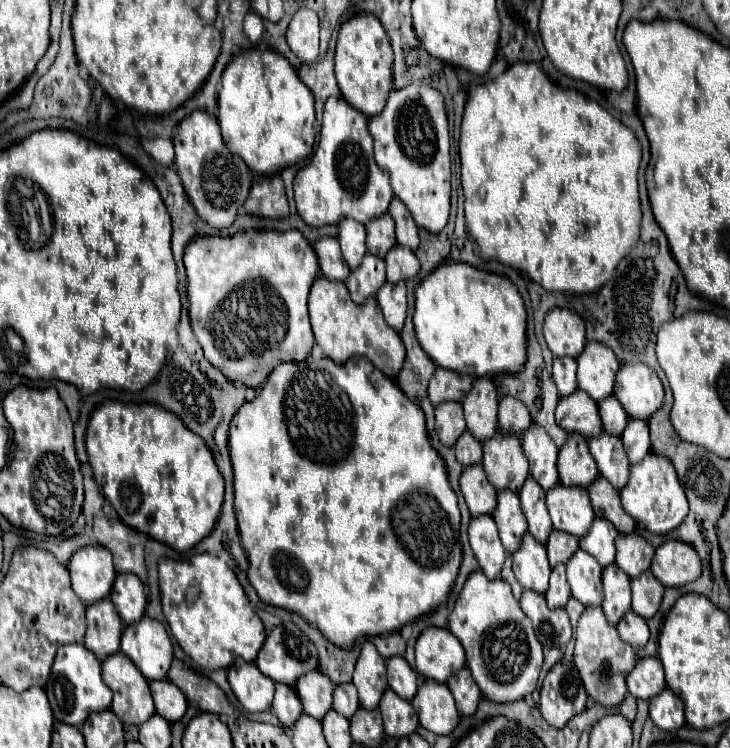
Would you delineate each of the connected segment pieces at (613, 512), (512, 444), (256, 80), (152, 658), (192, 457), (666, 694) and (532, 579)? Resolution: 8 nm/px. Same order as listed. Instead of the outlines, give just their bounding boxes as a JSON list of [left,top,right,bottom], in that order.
[[587,476,635,534],[483,432,529,492],[219,50,315,174],[121,616,173,680],[85,401,223,550],[649,688,685,730],[511,532,551,594]]

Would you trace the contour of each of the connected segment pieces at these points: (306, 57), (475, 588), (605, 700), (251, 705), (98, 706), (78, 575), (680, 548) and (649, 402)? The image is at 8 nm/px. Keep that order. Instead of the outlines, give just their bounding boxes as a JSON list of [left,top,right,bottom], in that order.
[[287,8,319,62],[447,570,543,702],[575,606,637,706],[227,660,275,712],[45,644,113,726],[67,546,115,604],[651,540,701,586],[615,364,663,420]]

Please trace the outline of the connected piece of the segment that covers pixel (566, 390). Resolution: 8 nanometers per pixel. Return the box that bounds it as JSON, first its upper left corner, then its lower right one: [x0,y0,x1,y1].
[553,358,577,396]

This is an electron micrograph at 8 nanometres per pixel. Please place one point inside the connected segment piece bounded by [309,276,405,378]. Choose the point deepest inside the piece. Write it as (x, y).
(342, 328)

